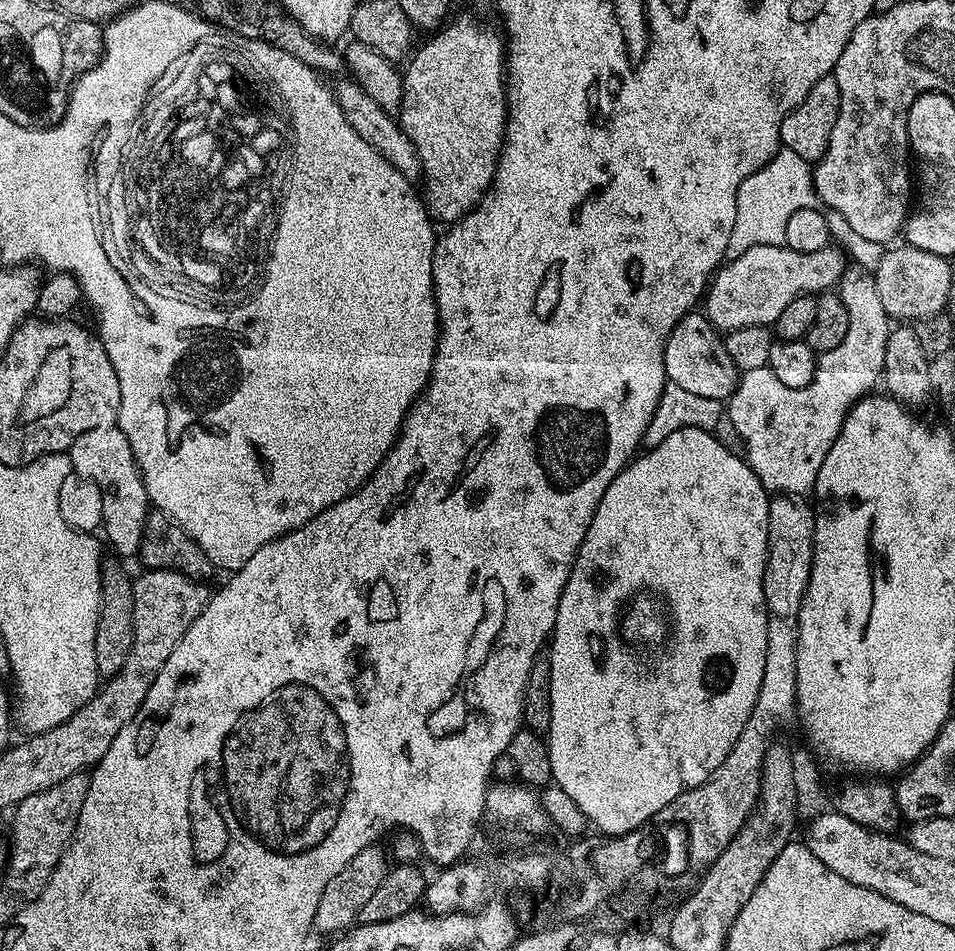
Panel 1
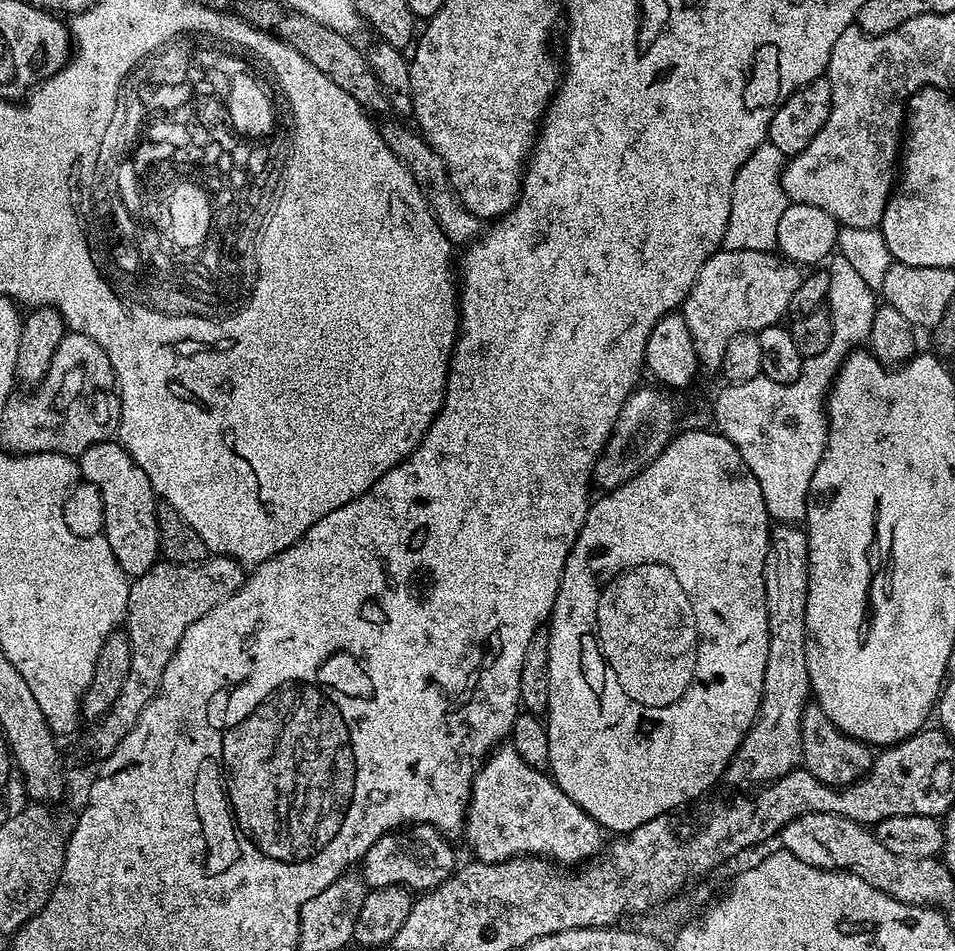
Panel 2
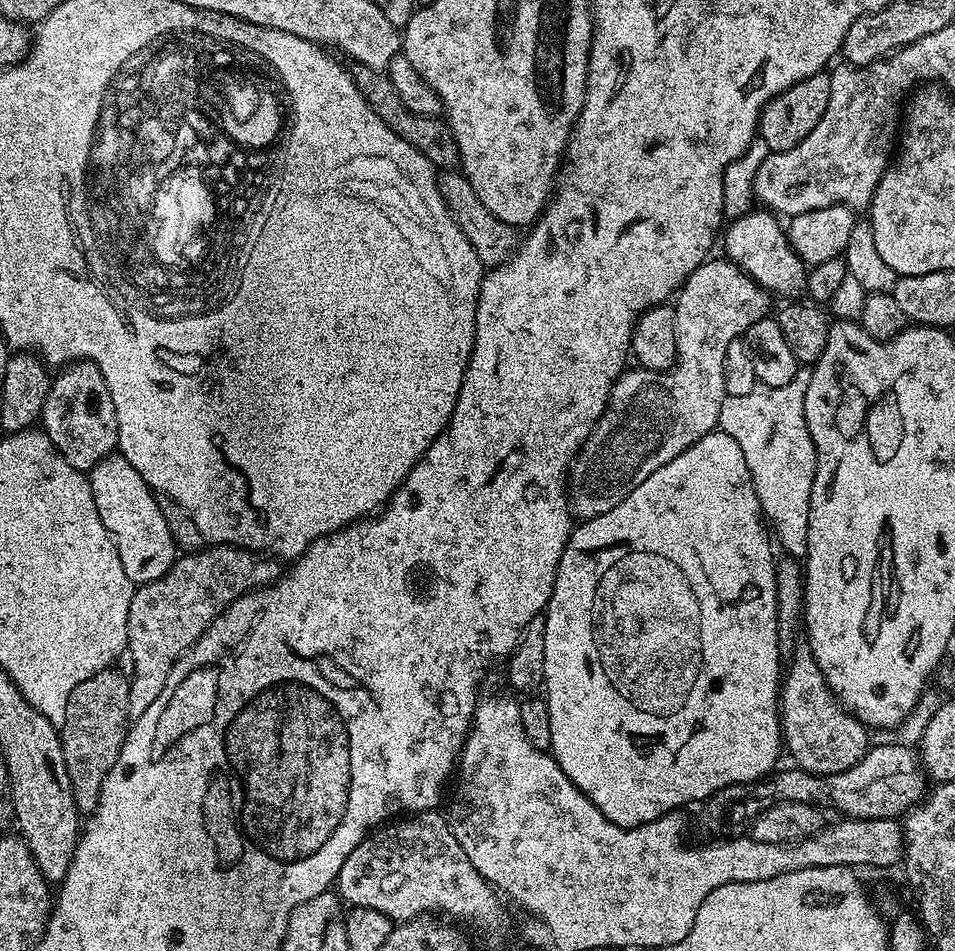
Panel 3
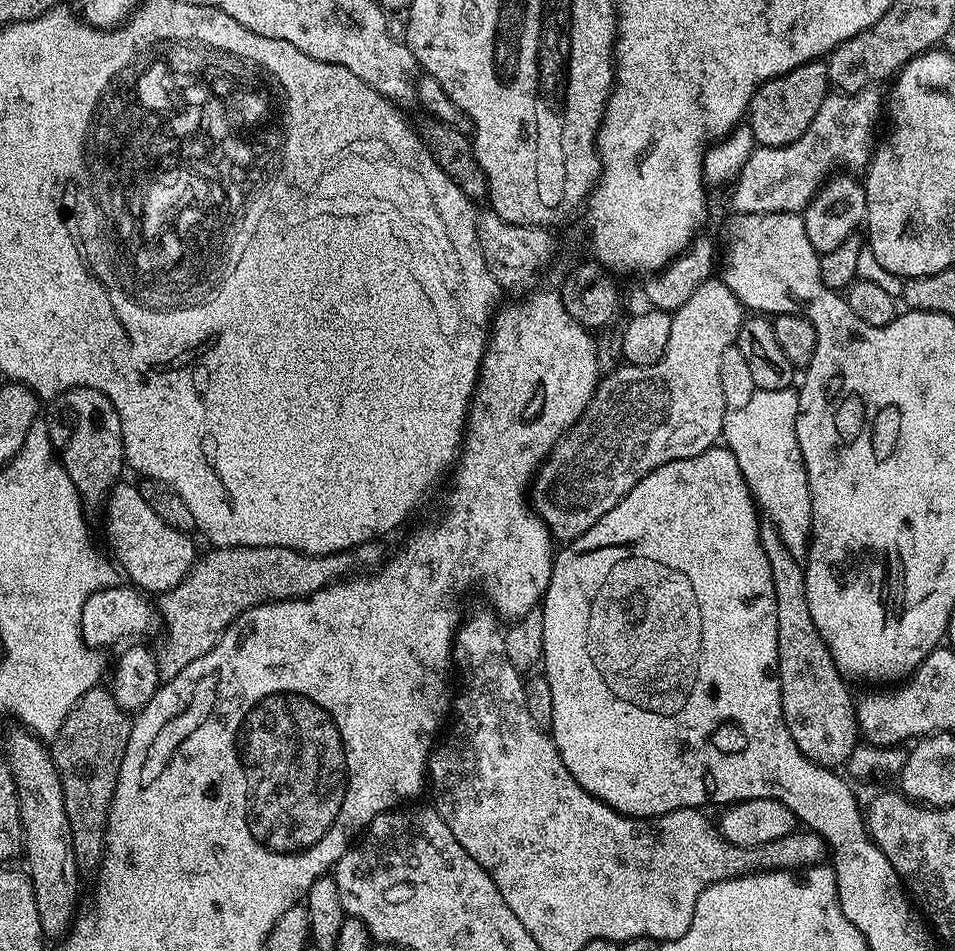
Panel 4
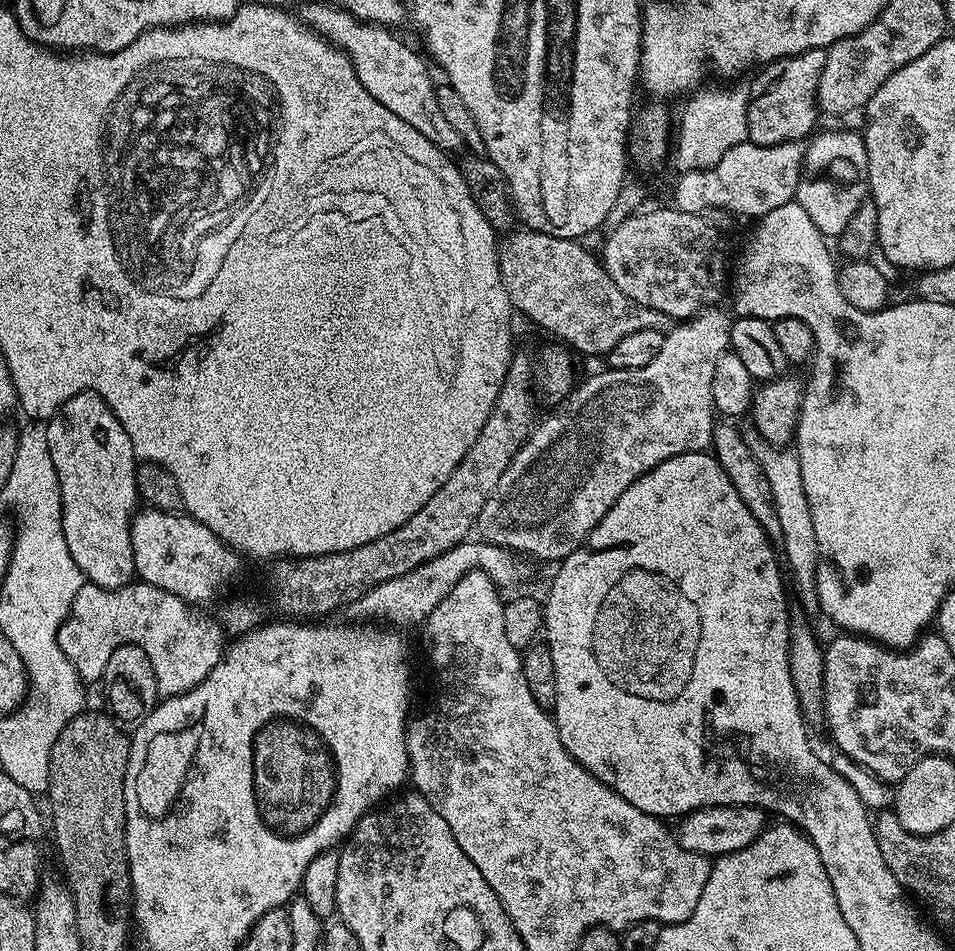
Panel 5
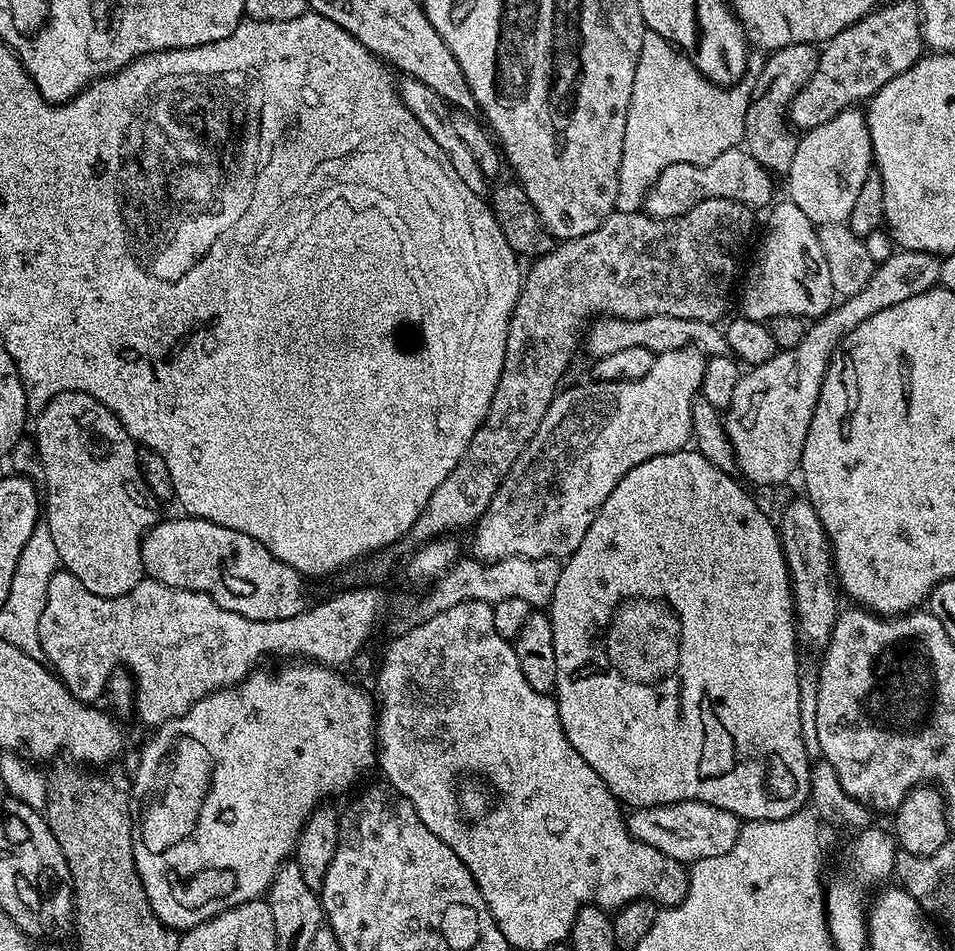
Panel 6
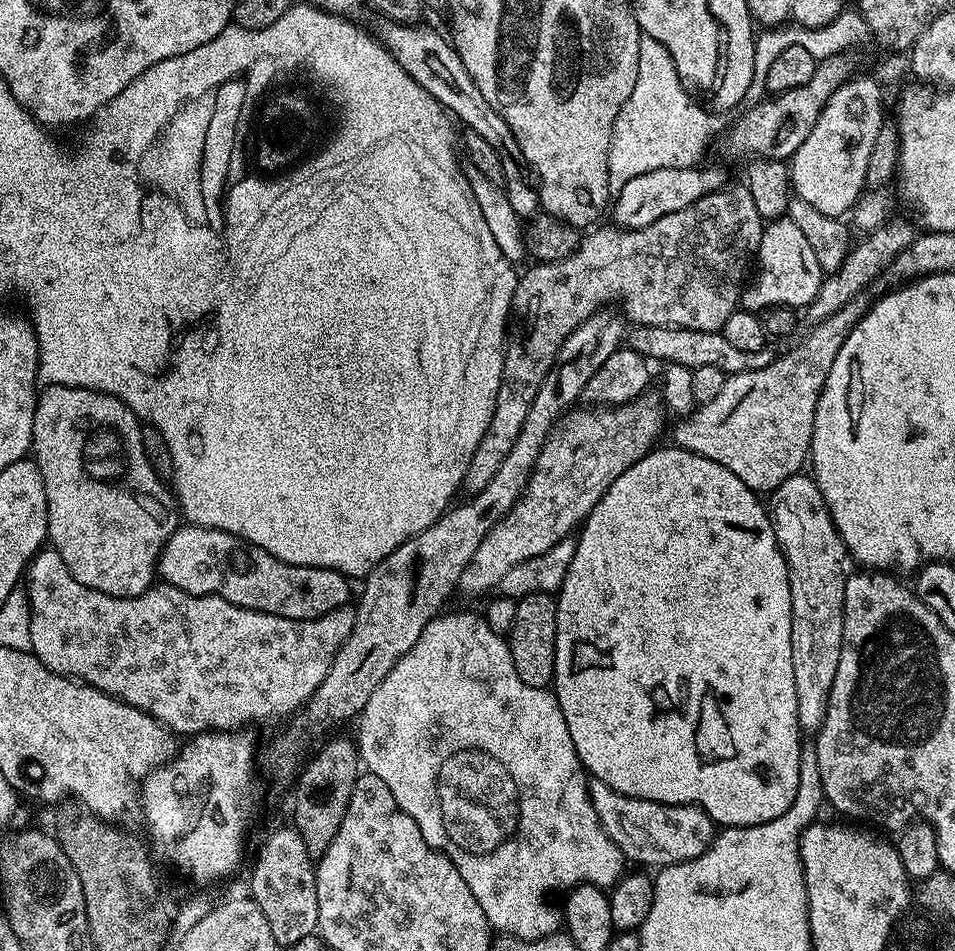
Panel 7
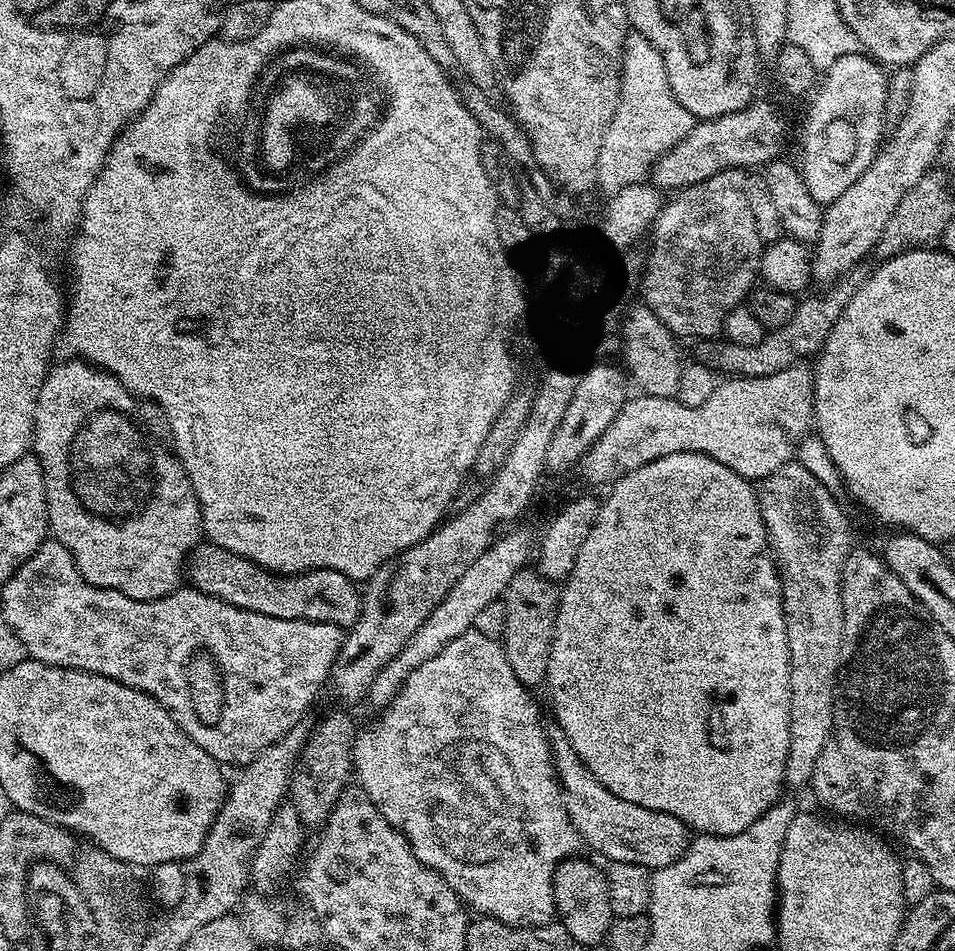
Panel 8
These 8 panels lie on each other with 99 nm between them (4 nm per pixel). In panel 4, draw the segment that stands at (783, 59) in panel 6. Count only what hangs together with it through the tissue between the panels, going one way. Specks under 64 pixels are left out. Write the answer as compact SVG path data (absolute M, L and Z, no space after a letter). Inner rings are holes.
M823 59L811 60L781 76L767 80L752 95L748 103L746 123L754 134L757 145L761 148L777 148L786 146L802 134L814 122L814 114L822 106L822 102L830 94L828 82L828 65Z

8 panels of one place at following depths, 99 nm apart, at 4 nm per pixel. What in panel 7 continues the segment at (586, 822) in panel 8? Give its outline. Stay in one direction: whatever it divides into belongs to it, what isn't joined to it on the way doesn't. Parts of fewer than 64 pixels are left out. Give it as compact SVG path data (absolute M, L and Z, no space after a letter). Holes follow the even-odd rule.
M594 779L588 781L588 793L602 830L606 830L624 857L629 861L637 860L640 866L681 864L698 858L698 854L712 845L718 831L712 819L694 804L659 804L653 800L630 798Z

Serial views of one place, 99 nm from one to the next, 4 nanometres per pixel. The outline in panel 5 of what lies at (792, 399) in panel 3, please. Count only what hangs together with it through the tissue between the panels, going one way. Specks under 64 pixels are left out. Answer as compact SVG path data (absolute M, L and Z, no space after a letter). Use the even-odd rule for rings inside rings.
M763 442L751 445L752 452L773 491L774 509L778 512L779 523L782 525L782 558L792 572L794 588L798 594L797 603L805 615L812 618L820 612L820 599L817 594L817 562L820 558L817 535L814 533L813 518L806 501L806 490L802 478L801 464L795 451L784 446L773 446Z

